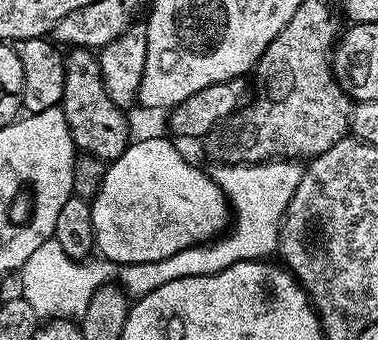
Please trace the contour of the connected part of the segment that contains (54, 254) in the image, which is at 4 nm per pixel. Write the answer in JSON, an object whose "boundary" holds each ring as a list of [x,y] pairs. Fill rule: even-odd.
{"boundary":[[[55,237],[50,239],[45,239],[42,245],[38,245],[38,249],[34,249],[33,251],[28,251],[25,254],[24,259],[24,268],[20,271],[20,291],[19,294],[26,300],[30,301],[30,309],[34,309],[34,313],[36,314],[37,320],[40,321],[47,321],[50,319],[59,319],[61,317],[65,319],[75,320],[77,317],[83,317],[86,313],[86,305],[90,305],[90,297],[99,287],[105,286],[109,281],[115,280],[112,279],[116,275],[116,271],[118,271],[117,264],[108,262],[107,259],[103,257],[92,257],[89,258],[87,261],[81,261],[78,259],[72,259],[69,257],[68,254],[62,249],[62,245],[58,245],[58,241]]]}

